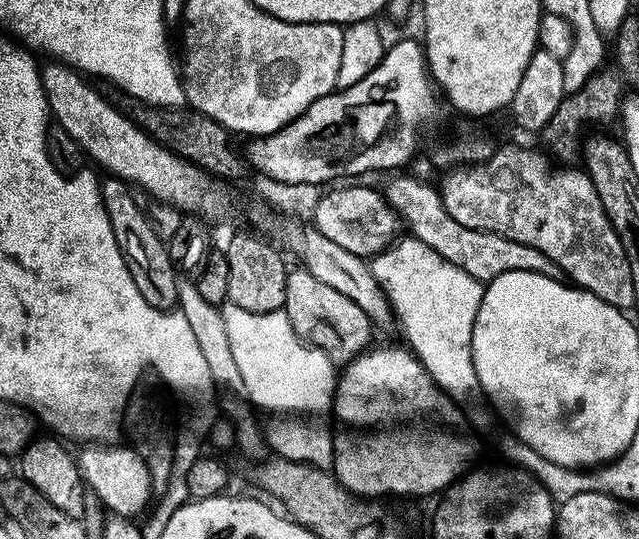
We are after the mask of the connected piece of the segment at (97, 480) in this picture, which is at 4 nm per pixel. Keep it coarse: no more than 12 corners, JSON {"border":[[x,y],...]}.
{"border":[[93,445],[84,484],[118,518],[137,519],[153,484],[134,448]]}

